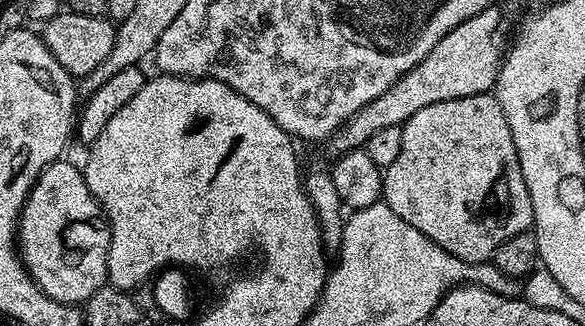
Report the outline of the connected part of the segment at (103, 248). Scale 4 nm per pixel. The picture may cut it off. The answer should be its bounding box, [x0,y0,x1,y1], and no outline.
[18,160,110,304]

